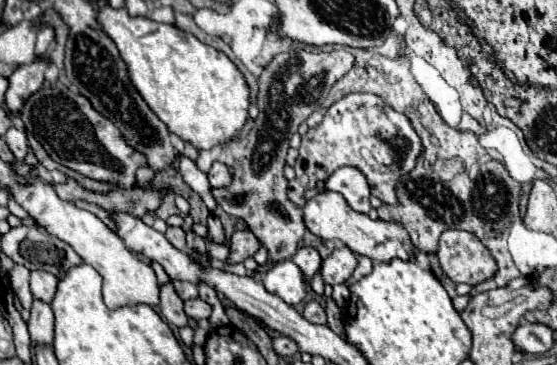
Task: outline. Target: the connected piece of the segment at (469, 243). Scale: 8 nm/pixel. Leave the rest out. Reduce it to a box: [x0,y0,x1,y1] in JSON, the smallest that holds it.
[437,230,497,284]

